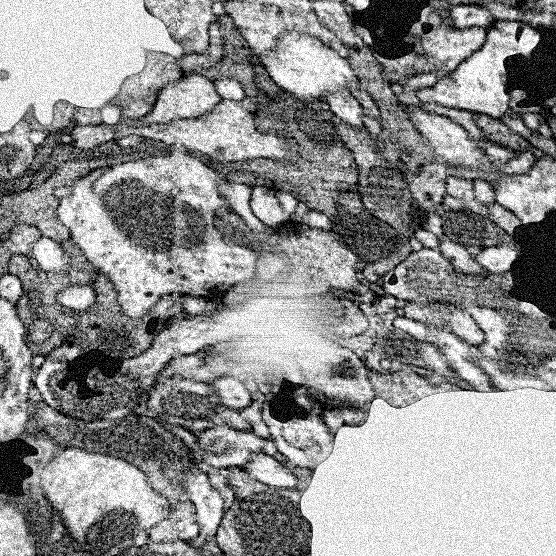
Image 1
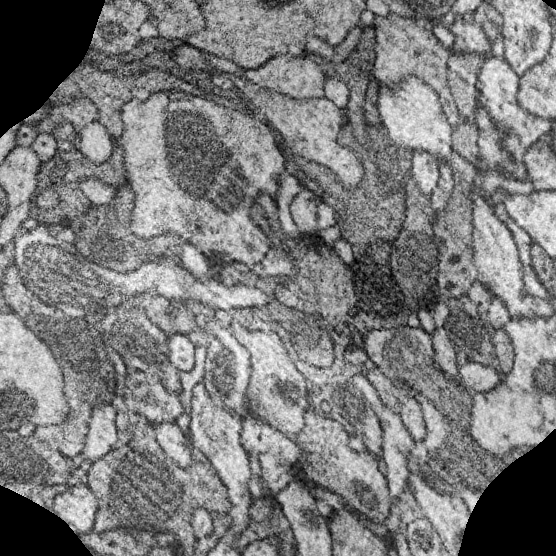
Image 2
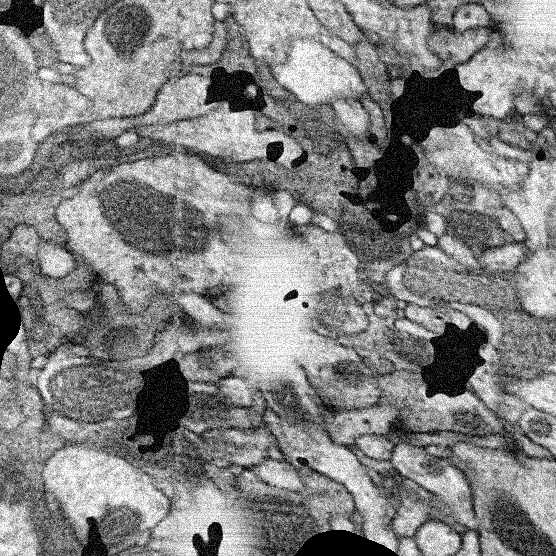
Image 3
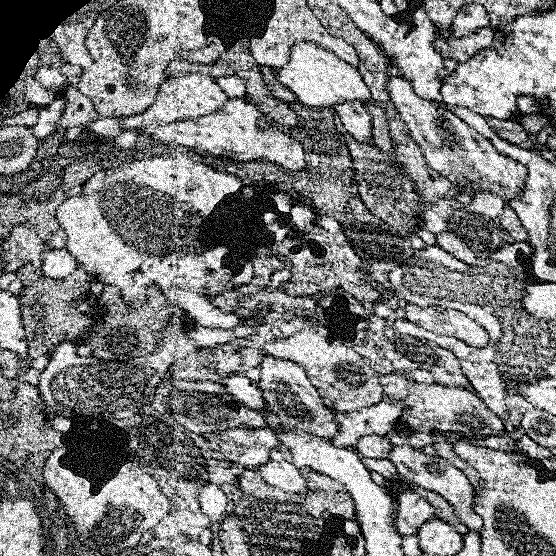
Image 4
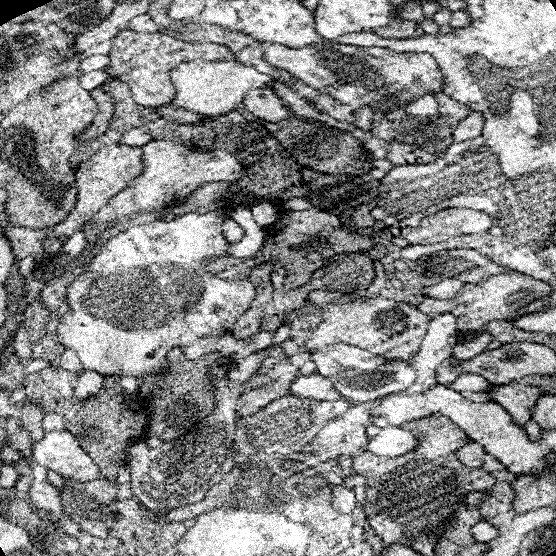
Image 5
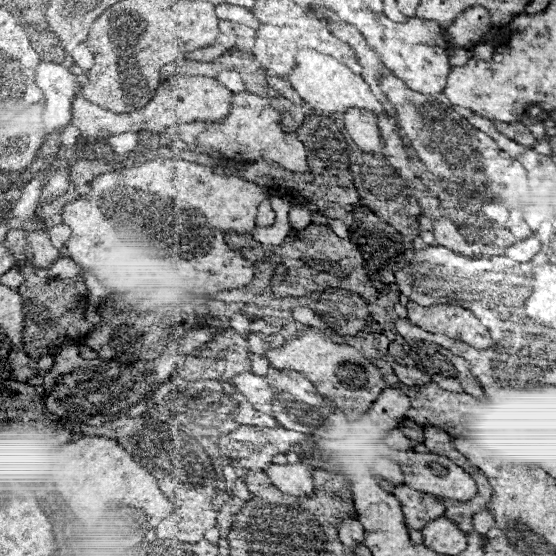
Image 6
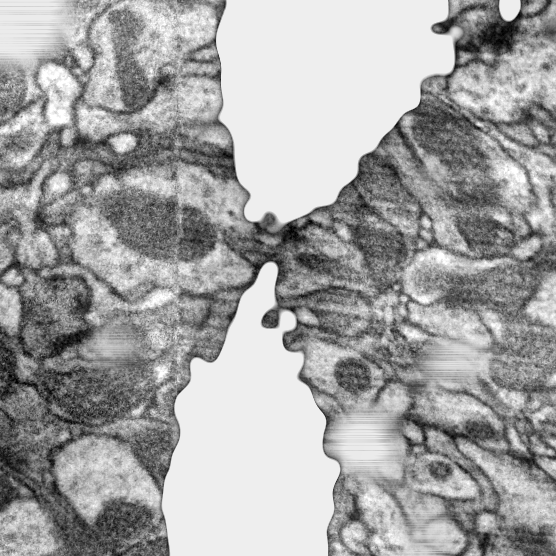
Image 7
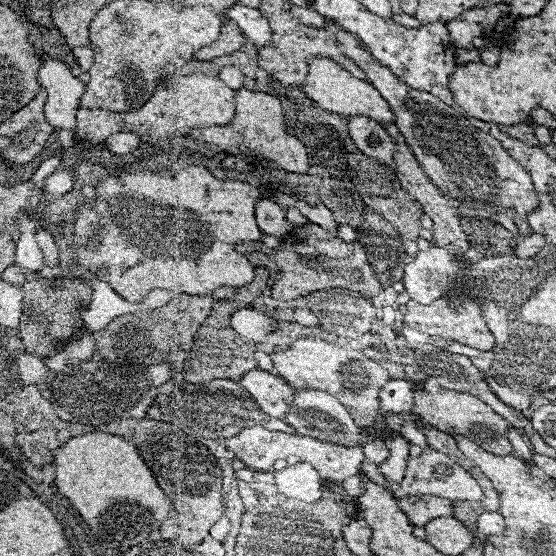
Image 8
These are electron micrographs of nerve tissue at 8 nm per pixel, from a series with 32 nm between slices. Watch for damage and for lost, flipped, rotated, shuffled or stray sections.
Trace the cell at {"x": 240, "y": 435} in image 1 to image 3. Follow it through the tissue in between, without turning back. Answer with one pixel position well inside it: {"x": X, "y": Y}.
{"x": 248, "y": 447}

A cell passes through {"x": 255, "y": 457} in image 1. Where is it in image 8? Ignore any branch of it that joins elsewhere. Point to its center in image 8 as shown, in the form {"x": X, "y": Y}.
{"x": 302, "y": 482}

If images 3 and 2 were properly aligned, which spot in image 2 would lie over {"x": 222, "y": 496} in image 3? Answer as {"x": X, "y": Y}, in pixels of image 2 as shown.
{"x": 117, "y": 435}

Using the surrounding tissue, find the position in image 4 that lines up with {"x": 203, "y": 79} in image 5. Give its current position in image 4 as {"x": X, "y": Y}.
{"x": 320, "y": 70}

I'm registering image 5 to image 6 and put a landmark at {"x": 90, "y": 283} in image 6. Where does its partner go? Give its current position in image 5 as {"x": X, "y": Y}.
{"x": 121, "y": 382}

